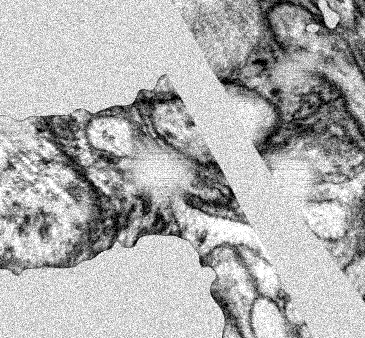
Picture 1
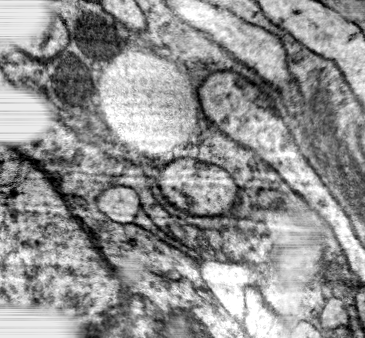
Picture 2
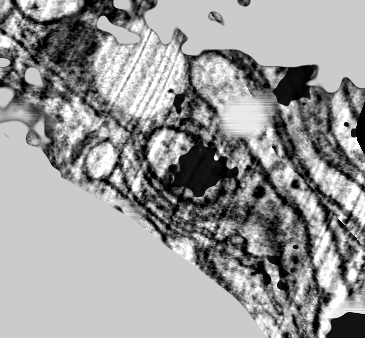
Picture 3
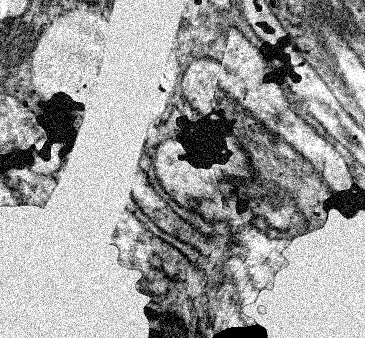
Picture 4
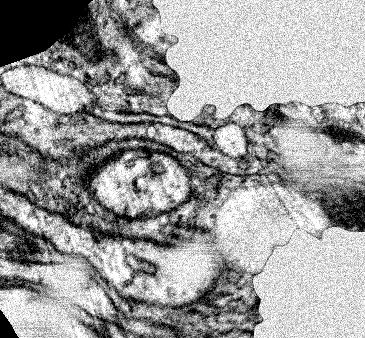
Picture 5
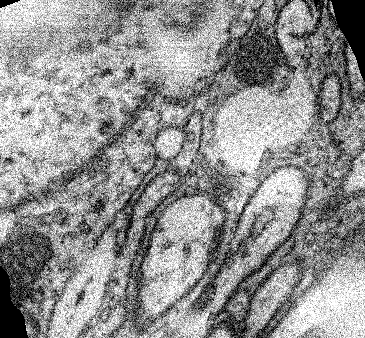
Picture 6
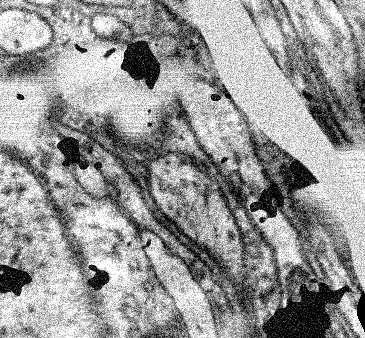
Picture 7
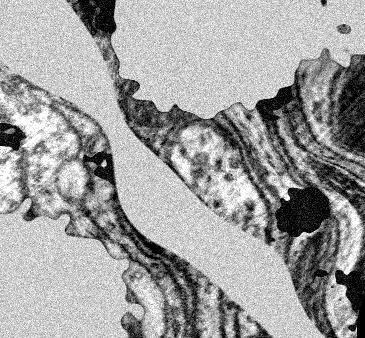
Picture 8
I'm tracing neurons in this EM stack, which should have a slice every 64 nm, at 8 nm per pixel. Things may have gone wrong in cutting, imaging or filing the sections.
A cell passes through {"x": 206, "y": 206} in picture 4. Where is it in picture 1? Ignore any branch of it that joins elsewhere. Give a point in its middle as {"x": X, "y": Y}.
{"x": 183, "y": 128}

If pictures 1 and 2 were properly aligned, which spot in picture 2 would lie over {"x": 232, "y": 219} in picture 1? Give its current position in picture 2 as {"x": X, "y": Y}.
{"x": 253, "y": 260}

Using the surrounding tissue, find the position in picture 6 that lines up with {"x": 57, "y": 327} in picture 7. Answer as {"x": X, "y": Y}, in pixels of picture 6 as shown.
{"x": 19, "y": 178}

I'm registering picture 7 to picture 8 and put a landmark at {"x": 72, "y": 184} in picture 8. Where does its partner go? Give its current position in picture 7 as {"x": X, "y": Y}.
{"x": 102, "y": 194}

